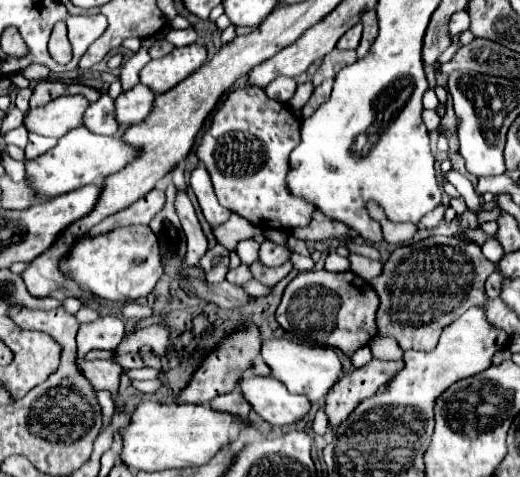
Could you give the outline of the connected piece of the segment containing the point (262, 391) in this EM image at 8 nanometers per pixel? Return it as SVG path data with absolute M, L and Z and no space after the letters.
M243 376L237 388L251 408L273 426L293 424L311 408L305 396L291 394L279 380L273 380L273 376Z

